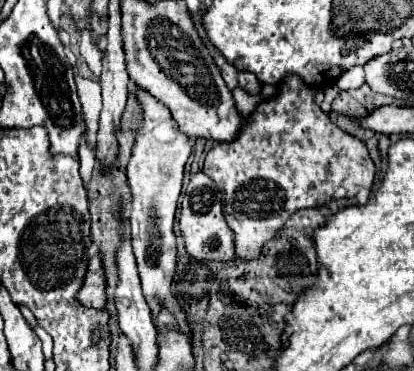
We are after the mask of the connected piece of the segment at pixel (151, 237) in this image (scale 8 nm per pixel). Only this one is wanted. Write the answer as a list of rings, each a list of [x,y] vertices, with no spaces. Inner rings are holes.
[[[136,89],[136,95],[144,107],[144,125],[136,133],[132,159],[126,167],[128,185],[132,189],[132,209],[130,209],[132,249],[136,255],[142,291],[150,305],[154,323],[158,321],[160,309],[168,309],[174,321],[178,323],[178,331],[186,333],[186,337],[192,343],[192,327],[188,315],[174,297],[174,293],[170,291],[176,271],[176,235],[174,235],[176,203],[182,187],[184,165],[192,153],[192,139],[178,131],[178,125],[172,119],[170,111],[164,109],[164,105],[160,105],[150,93]]]

